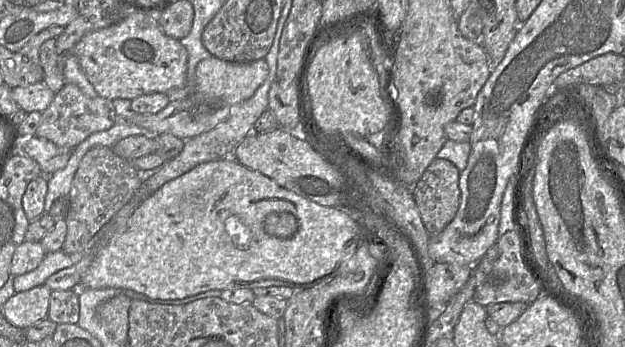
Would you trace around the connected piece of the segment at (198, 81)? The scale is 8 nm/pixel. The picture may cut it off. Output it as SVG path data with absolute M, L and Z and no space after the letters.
M215 56L200 61L196 67L195 87L180 100L170 101L160 112L139 114L133 111L119 118L153 133L170 133L181 139L190 139L204 132L213 130L225 121L231 108L249 98L264 83L269 74L265 59L253 62L230 62Z

